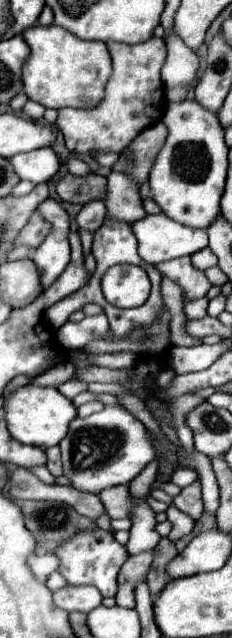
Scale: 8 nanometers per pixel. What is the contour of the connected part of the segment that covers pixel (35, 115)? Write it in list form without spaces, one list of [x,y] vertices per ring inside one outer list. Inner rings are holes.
[[[28,100],[23,108],[23,112],[35,120],[41,119],[45,110],[45,107],[43,107],[40,103],[32,100]]]

